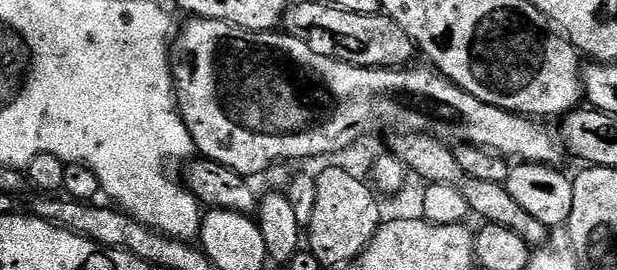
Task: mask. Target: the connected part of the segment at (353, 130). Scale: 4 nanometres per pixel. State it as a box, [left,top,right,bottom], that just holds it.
[172,17,564,176]

